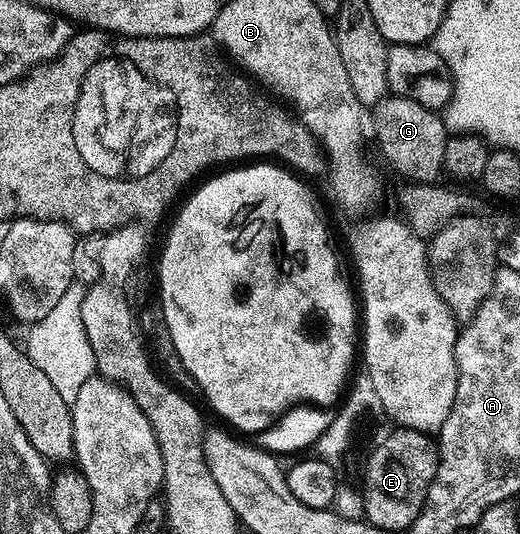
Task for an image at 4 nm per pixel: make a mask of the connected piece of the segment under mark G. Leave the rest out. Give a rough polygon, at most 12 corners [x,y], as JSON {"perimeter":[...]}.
{"perimeter":[[412,98],[374,107],[375,140],[411,184],[444,177],[449,128]]}

